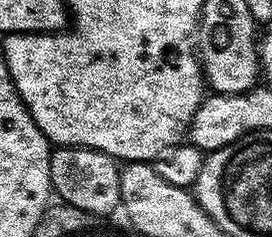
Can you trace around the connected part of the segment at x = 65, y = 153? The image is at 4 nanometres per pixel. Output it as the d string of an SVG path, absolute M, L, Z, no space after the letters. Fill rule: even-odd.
M59 145L51 154L50 174L53 191L65 204L86 210L96 218L106 216L120 208L120 166L105 152L93 148Z

